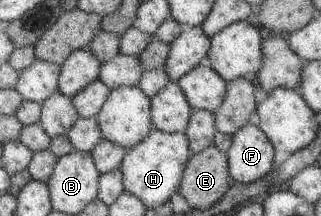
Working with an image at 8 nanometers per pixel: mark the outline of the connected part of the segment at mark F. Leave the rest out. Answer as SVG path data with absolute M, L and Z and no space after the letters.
M245 124L231 136L231 144L226 151L227 173L237 184L250 184L261 179L272 169L273 148L265 134L255 125Z

